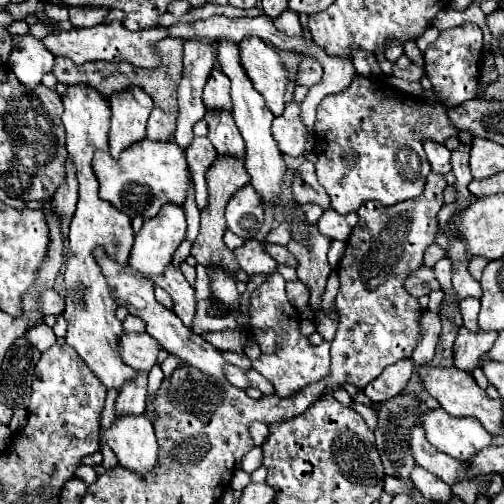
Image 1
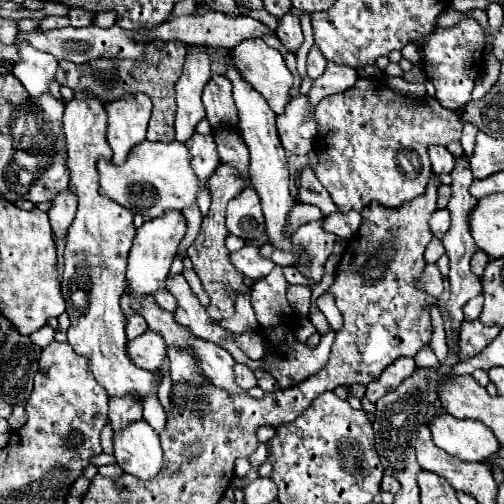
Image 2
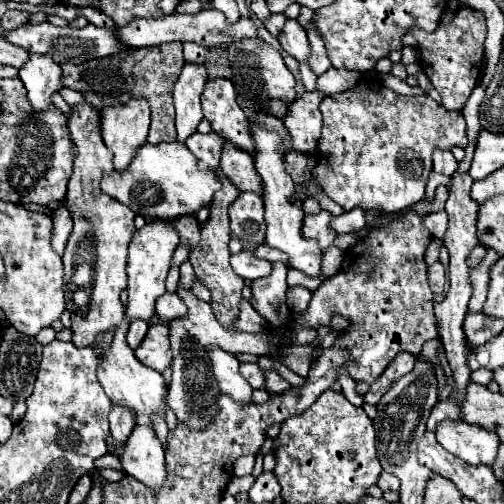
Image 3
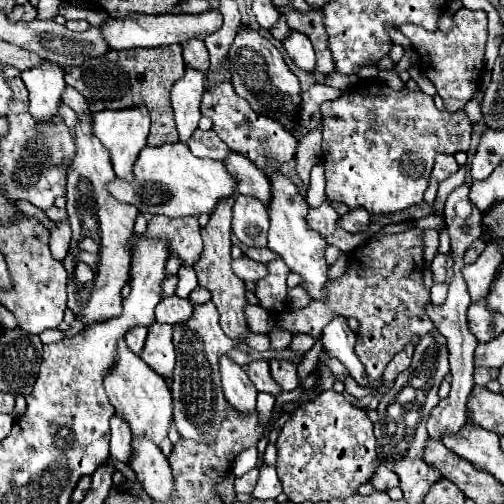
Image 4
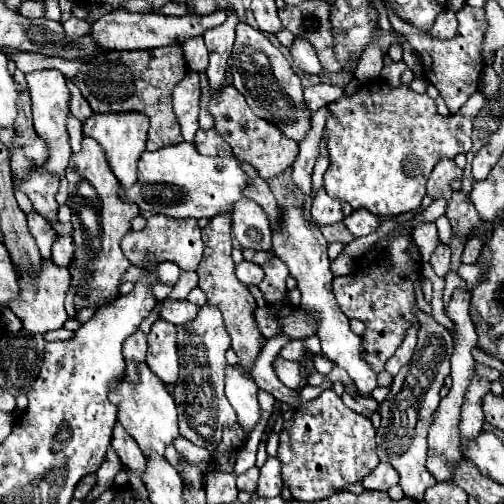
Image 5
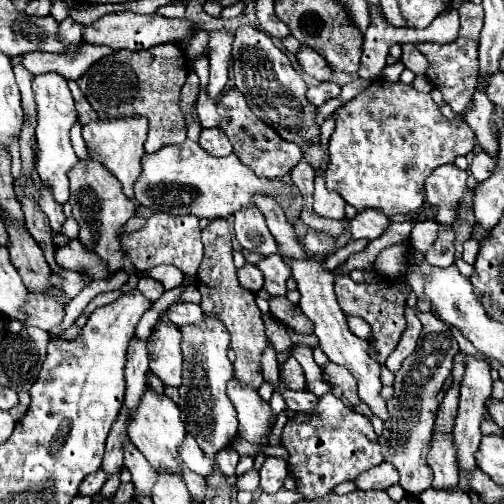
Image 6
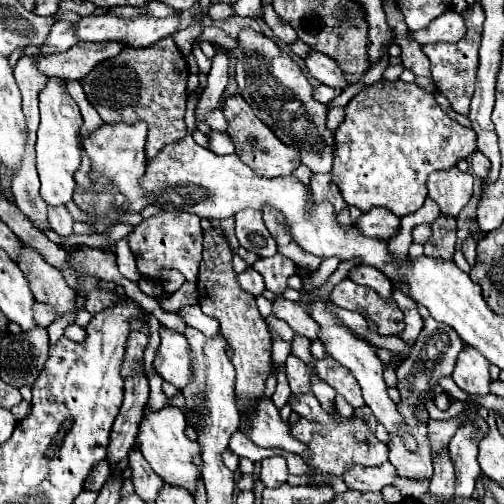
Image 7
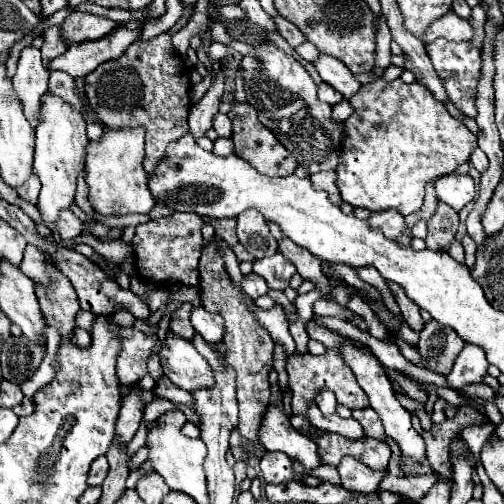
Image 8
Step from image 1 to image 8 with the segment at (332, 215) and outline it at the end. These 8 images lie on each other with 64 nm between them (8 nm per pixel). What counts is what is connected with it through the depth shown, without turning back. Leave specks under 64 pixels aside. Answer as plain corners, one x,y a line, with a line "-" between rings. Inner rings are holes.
380,210
370,214
368,224
372,224
372,228
380,228
390,240
396,240
404,230
404,216
394,210

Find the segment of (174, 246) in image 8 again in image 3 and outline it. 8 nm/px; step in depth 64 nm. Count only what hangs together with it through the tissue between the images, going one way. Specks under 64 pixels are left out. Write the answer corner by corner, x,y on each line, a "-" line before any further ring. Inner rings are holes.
192,216
176,218
174,226
180,232
180,240
182,242
190,242
190,246
194,246
200,240
200,224

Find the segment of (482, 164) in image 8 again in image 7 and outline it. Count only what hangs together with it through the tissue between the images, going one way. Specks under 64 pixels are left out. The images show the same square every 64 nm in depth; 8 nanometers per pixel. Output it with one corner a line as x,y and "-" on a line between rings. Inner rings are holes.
480,151
472,154
470,164
472,167
472,174
478,176
480,180
484,180
484,176
488,176
488,168
490,168
490,160
486,158

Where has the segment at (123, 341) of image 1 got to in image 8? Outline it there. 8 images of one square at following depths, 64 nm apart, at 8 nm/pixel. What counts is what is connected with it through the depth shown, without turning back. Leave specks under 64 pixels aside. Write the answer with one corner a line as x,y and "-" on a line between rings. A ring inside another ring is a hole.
168,332
160,350
160,364
166,378
182,390
210,388
214,384
208,362
196,352
192,342

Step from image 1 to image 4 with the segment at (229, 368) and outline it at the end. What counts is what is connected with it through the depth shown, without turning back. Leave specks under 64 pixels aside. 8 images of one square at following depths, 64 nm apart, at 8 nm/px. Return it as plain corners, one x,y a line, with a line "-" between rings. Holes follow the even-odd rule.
256,360
256,362
250,362
246,366
246,374
248,378
252,380
252,384
260,390
260,392
270,392
274,396
278,396
282,390
280,386
272,380
270,376
270,368
268,368
268,362
266,360

